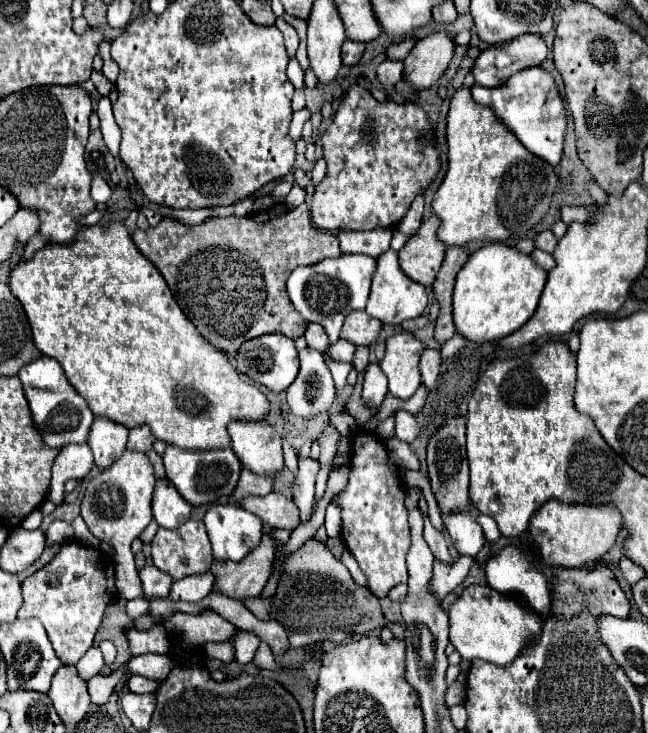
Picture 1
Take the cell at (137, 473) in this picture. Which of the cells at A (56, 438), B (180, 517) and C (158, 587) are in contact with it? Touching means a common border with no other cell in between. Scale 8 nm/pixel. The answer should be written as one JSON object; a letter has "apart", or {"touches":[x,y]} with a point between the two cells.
{"A":"apart","B":{"touches":[152,498]},"C":{"touches":[141,584]}}

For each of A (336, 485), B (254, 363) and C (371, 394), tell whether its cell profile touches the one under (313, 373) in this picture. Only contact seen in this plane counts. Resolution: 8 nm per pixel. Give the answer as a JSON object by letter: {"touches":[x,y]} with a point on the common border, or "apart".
{"A":"apart","B":{"touches":[297,373]},"C":"apart"}

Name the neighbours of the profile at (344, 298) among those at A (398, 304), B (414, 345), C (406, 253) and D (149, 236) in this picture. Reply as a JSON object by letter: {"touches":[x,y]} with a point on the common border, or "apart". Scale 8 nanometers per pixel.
{"A":{"touches":[371,284]},"B":"apart","C":"apart","D":{"touches":[288,278]}}

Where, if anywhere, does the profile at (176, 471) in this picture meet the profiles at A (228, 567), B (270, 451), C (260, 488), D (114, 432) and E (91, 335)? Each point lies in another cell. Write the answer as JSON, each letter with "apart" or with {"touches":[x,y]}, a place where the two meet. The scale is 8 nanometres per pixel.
{"A":"apart","B":{"touches":[237,457]},"C":{"touches":[237,482]},"D":"apart","E":{"touches":[197,449]}}

